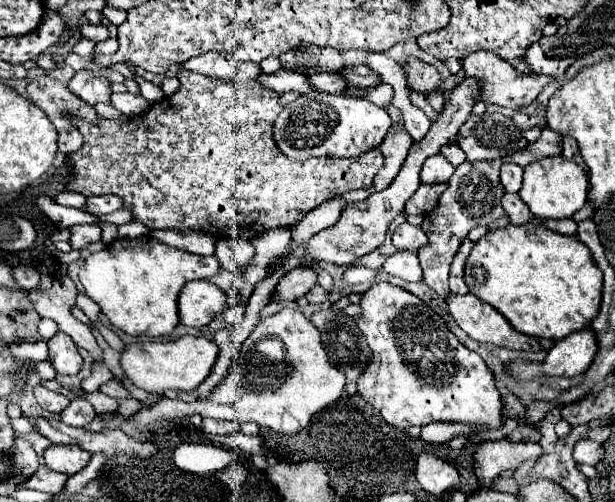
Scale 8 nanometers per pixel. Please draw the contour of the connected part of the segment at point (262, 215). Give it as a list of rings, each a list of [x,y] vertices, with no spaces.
[[[181,69],[177,77],[181,81],[179,91],[153,103],[143,115],[129,121],[101,119],[97,127],[91,123],[77,123],[83,133],[83,147],[71,155],[71,191],[83,193],[85,197],[107,193],[119,195],[123,205],[131,209],[135,221],[141,221],[151,229],[199,229],[211,233],[215,239],[253,239],[261,231],[273,227],[297,225],[305,213],[335,195],[373,187],[373,177],[383,167],[383,155],[379,149],[355,159],[285,159],[271,139],[273,119],[283,109],[275,91],[265,89],[257,81],[233,83],[185,69]]]

